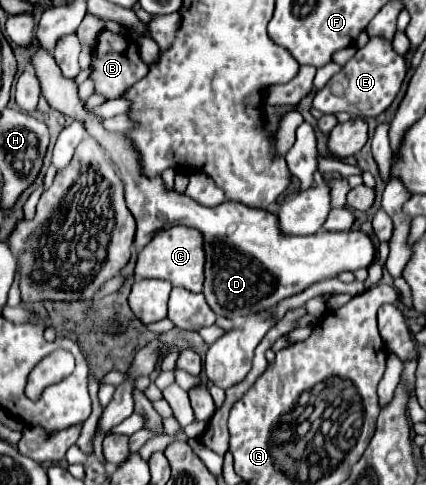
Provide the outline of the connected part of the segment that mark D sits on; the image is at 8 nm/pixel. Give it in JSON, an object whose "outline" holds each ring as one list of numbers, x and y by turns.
{"outline":[[38,49,38,53,32,55,32,63,36,69,36,75,40,79,42,85,42,95,46,97,46,101,50,103,52,109,64,113,66,117,72,119,82,119,86,123,88,133,110,153,110,157,114,159,114,163,120,169,122,181,124,181,124,189,126,189,126,203,128,209,132,211,134,219,136,219,136,237,134,237,134,249,142,251,142,247,146,247,146,243,150,243,150,239,164,227,170,225,188,225,194,227,198,231,202,231,204,235,204,249,206,249,206,281,204,281,204,295,206,301,210,305,210,309,216,315,228,317,228,319,242,319,246,315,258,315,264,311,274,309,282,299,292,297,300,291,304,291,306,287,310,287,312,283,330,279,330,277,338,277,344,271,358,271,358,269,366,269,374,263,376,259,376,245,372,241,370,235,366,235,362,229,348,229,348,231,316,231,312,235,288,235,280,229,280,221,278,215,270,213,268,209,260,209,260,207,248,207,244,203,232,203,232,201,224,201,216,207,204,207,198,201,190,199,188,195,180,195,176,191,166,191,162,179,142,179,140,167,138,167,138,155,134,151,134,147,130,145,130,141,122,135,122,133,106,133,104,127,100,125,100,119,92,117,86,109,84,103,78,99,76,95,76,83,74,79,66,79,62,75,62,71,56,67,56,61,50,53]]}

